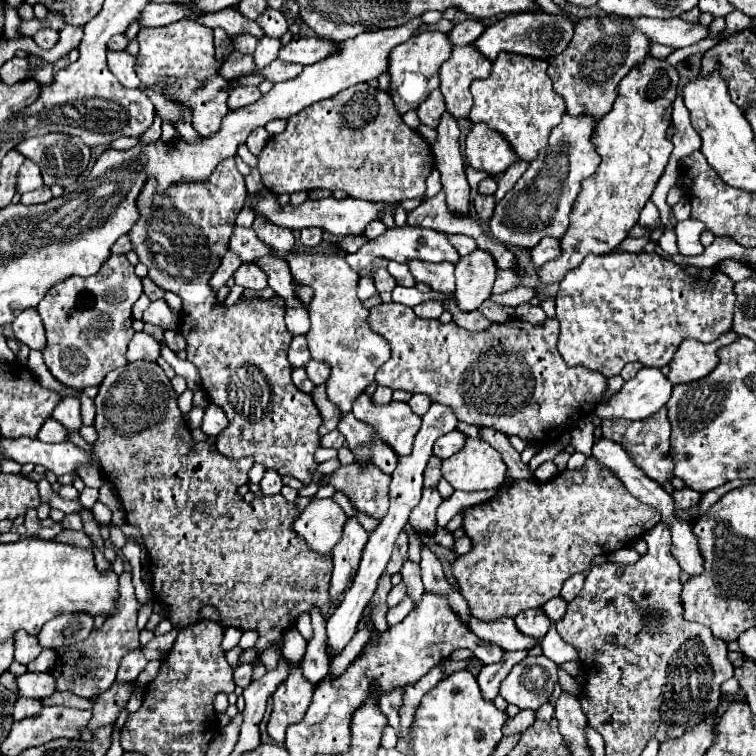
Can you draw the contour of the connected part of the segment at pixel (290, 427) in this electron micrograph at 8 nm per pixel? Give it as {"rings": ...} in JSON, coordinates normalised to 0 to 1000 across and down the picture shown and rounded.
{"rings":[[[302,209],[280,228],[275,238],[238,243],[238,249],[228,246],[214,259],[206,259],[204,249],[206,238],[196,238],[188,257],[183,259],[185,288],[169,310],[185,347],[196,352],[196,368],[214,384],[230,386],[241,394],[238,439],[246,447],[249,476],[262,487],[267,500],[267,516],[272,519],[272,524],[278,524],[278,532],[291,537],[302,553],[302,566],[296,566],[286,577],[288,598],[302,606],[333,603],[336,611],[349,614],[354,622],[365,622],[373,630],[384,627],[397,638],[410,640],[413,624],[421,619],[421,614],[415,611],[415,598],[423,590],[421,563],[426,553],[418,534],[413,532],[413,524],[397,519],[384,500],[386,484],[381,481],[378,466],[386,452],[386,442],[376,429],[376,397],[370,392],[362,392],[357,397],[339,394],[312,399],[307,410],[294,410],[294,405],[286,405],[286,386],[275,376],[280,360],[286,360],[294,344],[294,339],[288,339],[288,328],[283,333],[278,328],[302,325],[310,288],[328,259],[323,233],[312,225],[312,214]]]}

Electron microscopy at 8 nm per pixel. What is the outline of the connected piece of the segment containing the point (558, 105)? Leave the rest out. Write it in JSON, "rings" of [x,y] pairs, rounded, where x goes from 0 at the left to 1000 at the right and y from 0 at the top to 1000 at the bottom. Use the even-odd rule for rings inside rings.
{"rings":[[[661,71],[651,82],[648,101],[640,106],[627,106],[622,114],[622,122],[627,127],[627,140],[619,151],[624,163],[640,161],[661,175],[680,201],[696,212],[704,214],[714,196],[725,190],[725,180],[733,167],[741,164],[743,151],[749,148],[743,127],[738,127],[730,116],[730,106],[722,98],[725,82],[709,79],[701,74],[677,74]]]}

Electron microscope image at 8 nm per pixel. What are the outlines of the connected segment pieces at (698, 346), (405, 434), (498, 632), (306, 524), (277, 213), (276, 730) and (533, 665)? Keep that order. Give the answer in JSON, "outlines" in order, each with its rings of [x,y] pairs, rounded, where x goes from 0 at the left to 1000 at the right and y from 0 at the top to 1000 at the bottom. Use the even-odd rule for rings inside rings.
{"outlines":[[[[960,439],[958,444],[947,447],[939,455],[923,452],[923,450],[905,450],[886,479],[886,495],[884,503],[894,508],[907,508],[931,500],[950,484],[950,463],[960,455],[968,455],[976,447],[974,439]]],[[[479,519],[471,526],[471,534],[466,534],[466,545],[476,558],[495,566],[497,582],[513,587],[526,603],[540,603],[558,556],[537,532],[500,537],[484,519]]],[[[622,815],[619,817],[619,831],[635,847],[651,849],[651,852],[667,857],[667,860],[696,860],[701,854],[709,854],[709,847],[704,847],[701,841],[693,841],[690,836],[685,836],[677,817],[640,823],[640,820],[630,820],[627,815]]],[[[413,659],[399,680],[389,688],[386,698],[405,714],[413,728],[423,733],[437,733],[452,709],[455,693],[458,680],[439,659]]],[[[347,251],[347,254],[341,254],[341,262],[336,265],[336,278],[339,278],[339,283],[352,286],[365,299],[373,299],[373,302],[381,302],[381,304],[399,304],[399,302],[407,302],[407,299],[418,299],[418,302],[426,302],[426,304],[431,304],[437,310],[444,310],[444,312],[463,312],[463,310],[474,312],[474,310],[479,310],[489,294],[505,291],[505,286],[503,286],[505,278],[519,278],[521,280],[524,299],[537,296],[537,278],[529,270],[505,270],[505,267],[487,267],[487,265],[471,265],[471,262],[405,265],[402,270],[389,275],[384,270],[370,272],[365,267],[362,254]]],[[[386,884],[386,889],[381,892],[381,897],[365,910],[365,915],[360,918],[360,944],[357,944],[357,955],[354,955],[354,971],[368,981],[376,984],[376,974],[378,974],[378,963],[389,955],[394,955],[410,926],[413,926],[413,915],[415,915],[415,905],[410,905],[402,892],[399,884]]],[[[696,868],[661,905],[661,921],[688,939],[709,939],[730,921],[738,881],[722,868]],[[683,907],[690,915],[683,915]]]]}

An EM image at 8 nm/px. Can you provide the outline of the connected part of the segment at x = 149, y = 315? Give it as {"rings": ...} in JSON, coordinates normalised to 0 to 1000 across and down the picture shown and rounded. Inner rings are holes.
{"rings":[[[217,397],[201,399],[190,410],[188,423],[198,426],[198,429],[206,429],[206,431],[214,431],[217,437],[233,437],[235,434],[235,418],[222,407],[222,402]]]}

